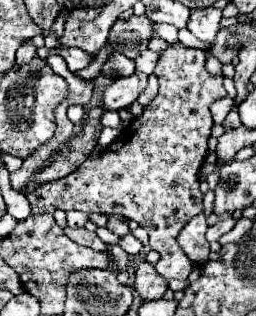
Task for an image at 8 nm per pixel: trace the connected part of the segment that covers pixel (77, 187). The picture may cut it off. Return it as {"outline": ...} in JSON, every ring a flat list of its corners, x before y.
{"outline":[[179,40,167,42,169,48,159,54,155,76,159,78,157,96,143,106,143,114,133,118,127,128,121,130,119,138,105,148,97,158,85,160,79,170,61,178,59,182,47,182,29,192,27,200,31,204,31,214,53,214,55,210,81,210,81,212,97,212,97,214,121,214,129,220,135,220,149,232,151,250,161,254,161,260,155,264,155,270,163,278,179,278,185,280,193,270,191,260,177,244,177,236,181,228,189,222,191,216,203,210,203,194,199,192,199,170,201,162,207,156,207,140,211,136,211,112,209,106,225,98,227,92,223,88,223,76,211,76,205,70,205,52,199,48,185,48]]}

